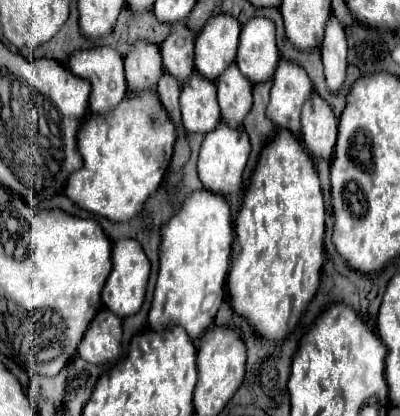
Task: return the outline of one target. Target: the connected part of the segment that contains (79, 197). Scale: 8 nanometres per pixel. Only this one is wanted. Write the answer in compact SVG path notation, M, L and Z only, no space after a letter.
M154 90L128 92L116 110L90 116L78 130L78 152L82 168L72 172L66 182L66 196L80 208L104 216L112 222L124 222L142 210L146 198L160 186L172 150L176 144L176 126L168 118L160 96Z

